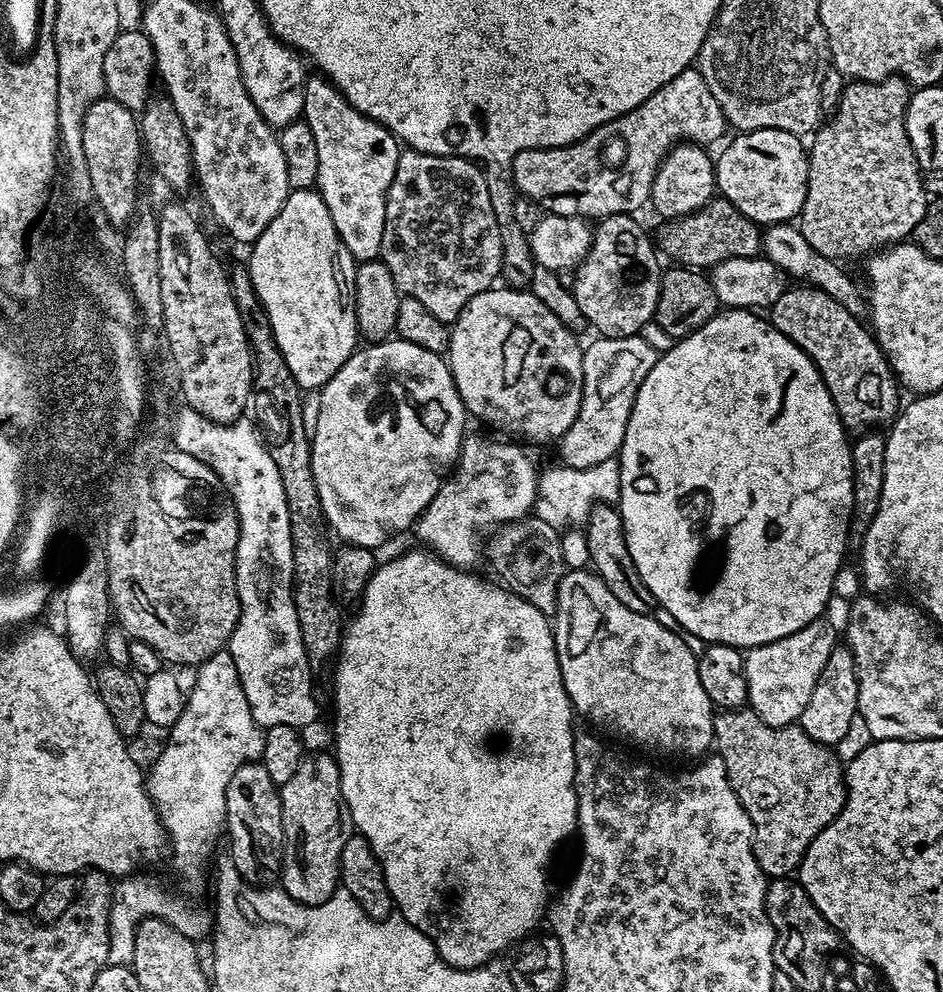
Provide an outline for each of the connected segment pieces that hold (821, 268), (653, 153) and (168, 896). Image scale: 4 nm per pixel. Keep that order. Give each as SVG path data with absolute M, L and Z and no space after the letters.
M788 222L765 227L762 232L762 252L766 259L787 272L789 277L796 279L797 276L800 279L797 281L807 282L811 287L822 289L826 294L830 294L830 298L834 298L834 302L846 306L846 310L850 310L850 314L861 318L869 315L870 309L866 303L865 293L862 291L861 285L859 288L852 281L851 274L844 269L847 267L841 266L835 260L827 260L822 254L815 252L810 246L810 242L806 242L799 227Z
M693 66L682 70L682 74L678 74L678 78L674 78L670 82L666 82L666 86L662 86L658 90L654 90L654 94L650 94L650 98L646 98L646 102L642 102L642 106L638 106L634 110L630 110L626 114L622 114L618 119L606 122L602 126L598 126L588 136L583 136L581 140L575 140L573 144L565 144L562 148L531 148L530 150L522 150L515 156L510 165L510 177L516 185L517 193L525 200L533 200L544 209L545 213L553 216L582 216L585 218L603 218L605 216L623 216L625 214L639 213L639 208L649 203L652 195L652 183L654 182L654 174L658 170L658 166L664 160L664 155L675 145L681 142L690 144L699 144L701 146L709 146L726 129L726 121L722 106L718 106L718 98L714 98L714 94L710 94L710 86L706 86L706 78L702 78L699 67Z
M132 874L121 879L120 884L111 889L112 908L108 912L108 958L113 964L131 965L134 954L134 942L136 941L136 928L153 916L159 920L165 920L178 934L193 942L211 937L214 932L214 916L200 904L195 904L188 896L175 896L164 888L155 888L146 877L141 874Z

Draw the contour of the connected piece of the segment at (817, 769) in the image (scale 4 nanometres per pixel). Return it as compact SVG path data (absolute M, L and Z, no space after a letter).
M747 707L735 710L720 710L715 713L716 721L714 722L714 748L722 758L722 762L726 762L726 774L730 786L734 790L734 794L738 798L738 802L742 802L742 806L746 810L746 814L752 823L752 831L754 833L756 861L758 866L764 871L764 875L769 878L788 878L799 869L802 858L806 854L806 850L810 846L810 842L814 842L814 838L818 838L818 834L822 830L826 830L826 826L830 822L834 822L834 818L842 810L844 805L844 792L841 791L845 769L842 762L837 758L835 751L827 744L819 744L814 742L814 738L810 738L810 734L806 734L801 730L799 723L788 724L784 728L775 728L766 722L762 722L759 714L749 710Z

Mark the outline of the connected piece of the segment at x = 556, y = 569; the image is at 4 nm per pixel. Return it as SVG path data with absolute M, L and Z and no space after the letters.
M535 514L501 527L499 532L500 536L488 544L488 560L500 571L499 579L517 596L538 606L538 610L545 614L555 613L558 586L566 571L561 533L549 523L540 521Z

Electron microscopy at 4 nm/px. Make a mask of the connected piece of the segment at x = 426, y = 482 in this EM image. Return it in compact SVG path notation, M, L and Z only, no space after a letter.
M389 338L381 341L380 343L369 343L367 346L361 347L359 350L352 353L349 360L346 361L342 367L336 371L333 376L327 382L325 382L323 388L319 389L319 396L321 398L321 410L318 413L318 426L316 431L311 437L311 448L312 448L312 470L314 482L317 484L318 498L321 500L321 510L323 512L323 519L341 536L345 545L356 545L358 547L364 547L371 550L379 550L384 543L387 542L391 536L396 536L399 532L404 532L415 525L419 516L421 516L428 508L428 503L432 501L438 494L438 490L444 485L446 477L455 469L456 462L460 458L460 448L464 444L464 437L466 435L466 429L464 429L464 420L466 421L466 413L464 411L464 403L462 398L458 394L456 389L456 383L452 377L452 371L448 368L448 361L441 353L431 352L430 350L422 350L422 346L414 346L414 342L406 342L399 338Z

